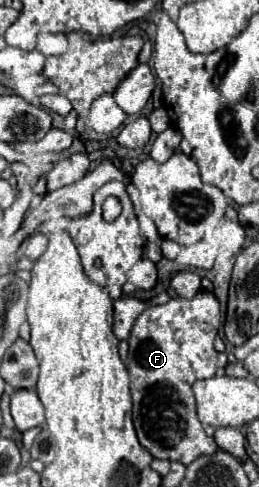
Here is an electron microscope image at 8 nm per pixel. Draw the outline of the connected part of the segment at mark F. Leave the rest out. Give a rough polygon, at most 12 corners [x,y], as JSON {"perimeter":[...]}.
{"perimeter":[[210,291],[144,311],[128,373],[156,459],[218,451],[192,383],[216,373]]}

